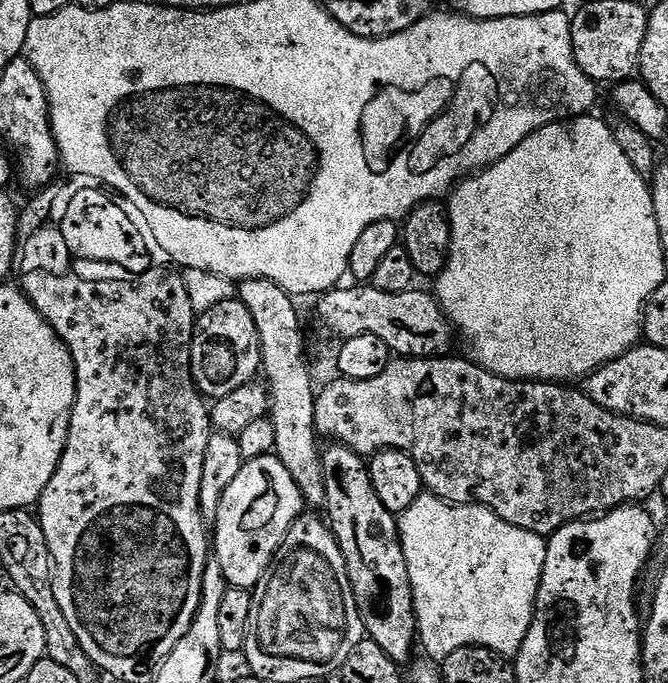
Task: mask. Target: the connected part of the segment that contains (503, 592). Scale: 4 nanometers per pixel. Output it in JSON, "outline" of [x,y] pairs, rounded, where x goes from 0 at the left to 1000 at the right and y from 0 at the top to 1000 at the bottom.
{"outline":[[[632,723],[608,748],[597,751],[599,792],[602,794],[602,811],[608,817],[608,835],[614,840],[614,858],[617,859],[617,880],[623,895],[623,924],[626,927],[627,947],[635,947],[635,955],[644,965],[662,969],[674,958],[680,958],[689,949],[731,949],[756,963],[771,963],[778,958],[778,949],[784,943],[787,928],[796,915],[796,903],[802,899],[802,877],[808,868],[808,854],[814,845],[817,829],[817,811],[820,810],[819,789],[793,776],[781,776],[763,764],[757,764],[735,744],[722,738],[672,738],[669,732],[660,732],[656,726]]]}

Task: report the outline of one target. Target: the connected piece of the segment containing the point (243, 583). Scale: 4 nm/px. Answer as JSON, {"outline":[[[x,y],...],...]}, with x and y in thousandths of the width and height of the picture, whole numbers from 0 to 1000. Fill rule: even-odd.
{"outline":[[[412,665],[364,675],[356,697],[331,731],[320,772],[320,820],[329,824],[329,837],[343,849],[340,854],[346,859],[377,864],[389,848],[394,851],[403,842],[409,830],[406,826],[410,826],[416,814],[413,801],[418,804],[424,798],[425,786],[437,775],[437,766],[457,744],[448,712]],[[365,719],[379,720],[383,734],[362,739],[359,751],[352,755],[353,744],[347,739],[347,731]]]}

